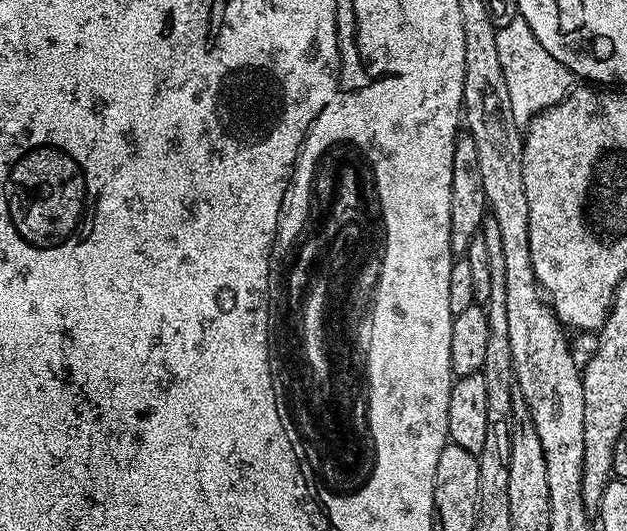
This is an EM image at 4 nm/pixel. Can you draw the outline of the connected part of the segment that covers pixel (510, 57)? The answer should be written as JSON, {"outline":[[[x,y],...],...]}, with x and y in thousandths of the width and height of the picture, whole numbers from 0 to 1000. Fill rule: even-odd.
{"outline":[[[834,32],[817,36],[817,43],[793,49],[791,96],[797,102],[797,128],[810,156],[810,181],[817,186],[817,217],[829,239],[845,234],[845,226],[868,205],[879,205],[906,181],[919,147],[893,111],[874,104],[861,89],[861,73],[848,66],[848,51]]]}

